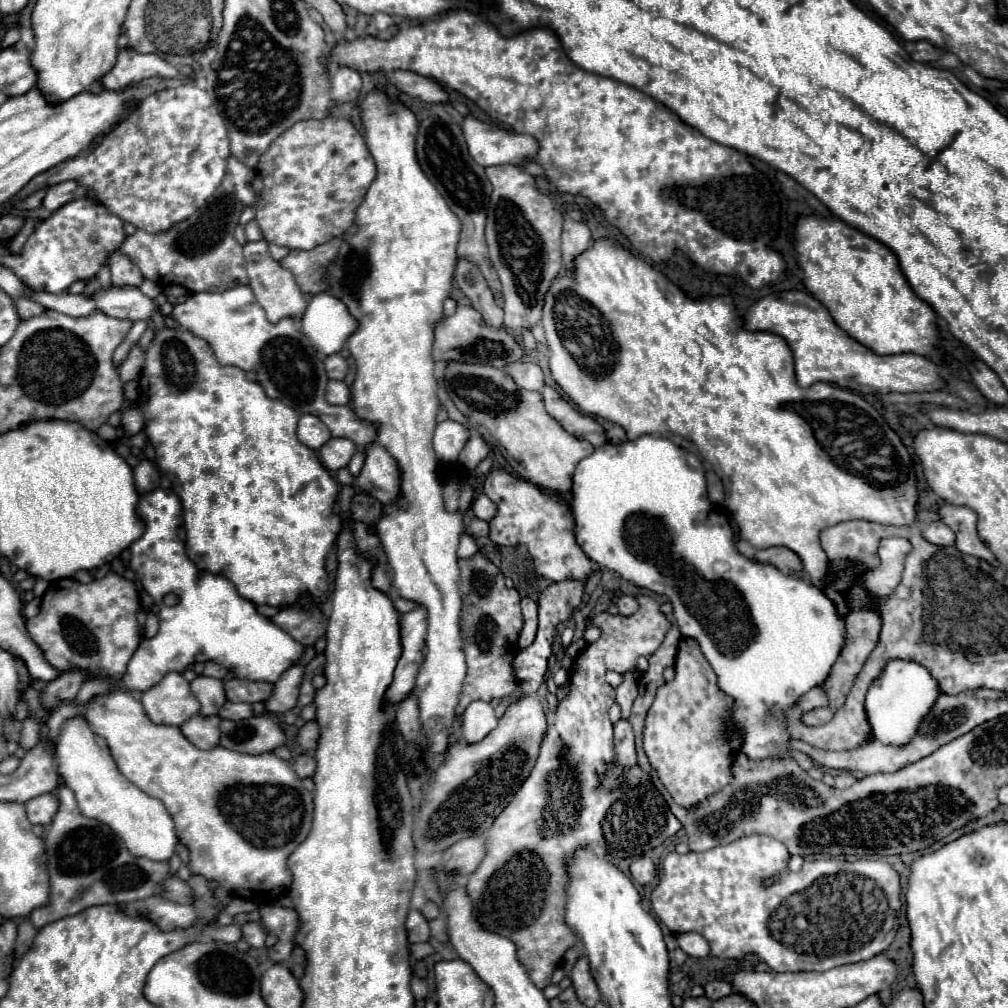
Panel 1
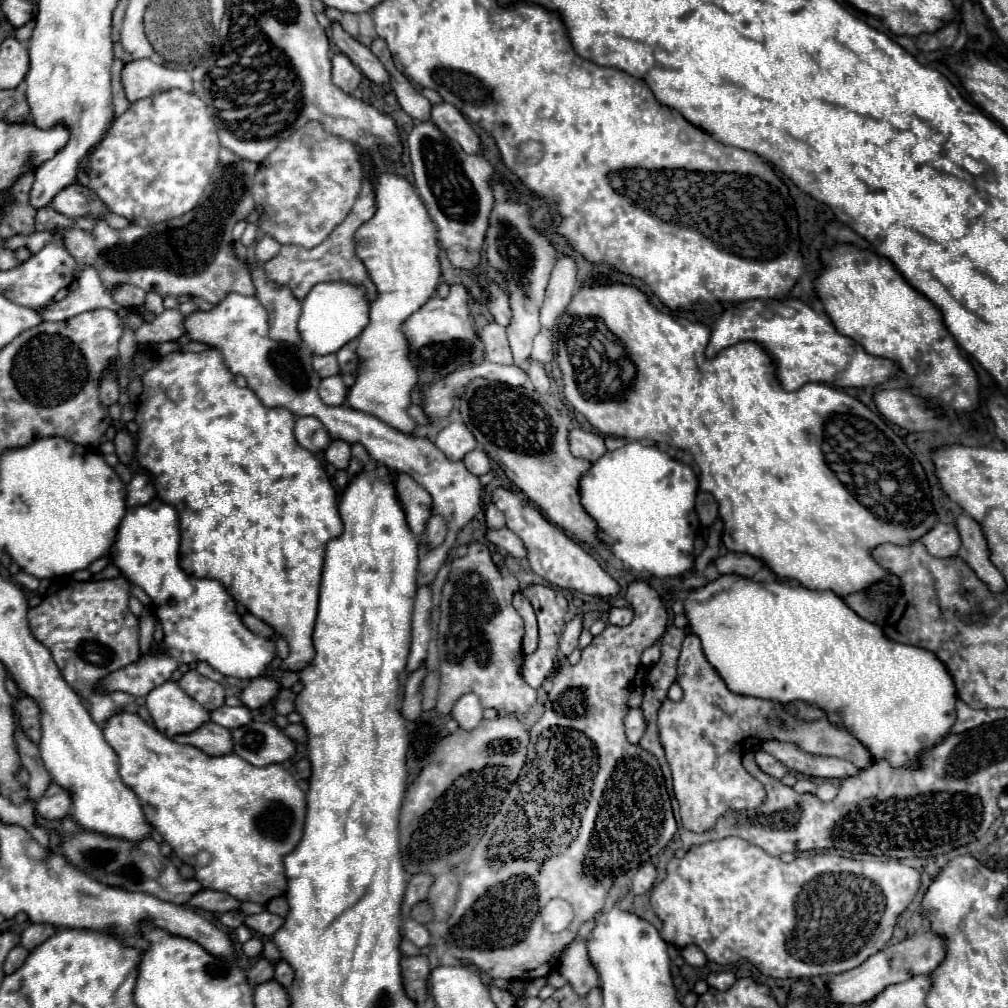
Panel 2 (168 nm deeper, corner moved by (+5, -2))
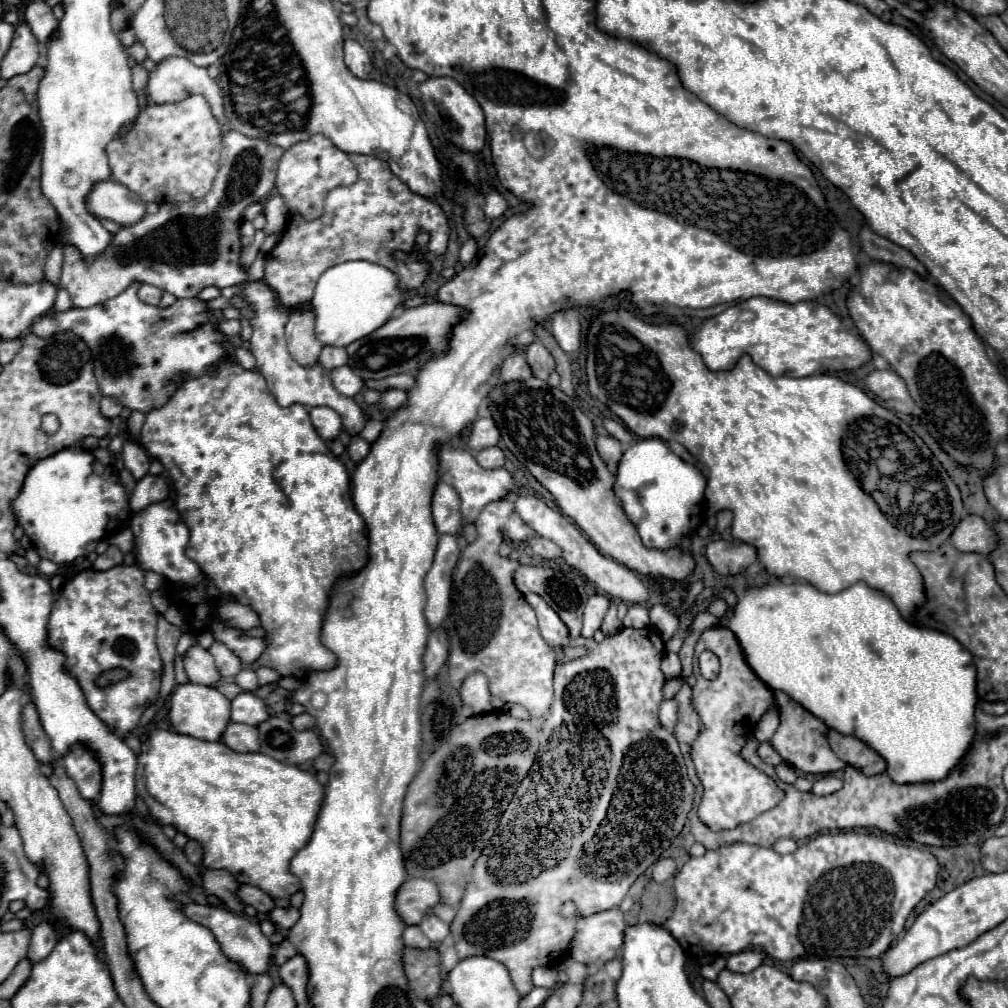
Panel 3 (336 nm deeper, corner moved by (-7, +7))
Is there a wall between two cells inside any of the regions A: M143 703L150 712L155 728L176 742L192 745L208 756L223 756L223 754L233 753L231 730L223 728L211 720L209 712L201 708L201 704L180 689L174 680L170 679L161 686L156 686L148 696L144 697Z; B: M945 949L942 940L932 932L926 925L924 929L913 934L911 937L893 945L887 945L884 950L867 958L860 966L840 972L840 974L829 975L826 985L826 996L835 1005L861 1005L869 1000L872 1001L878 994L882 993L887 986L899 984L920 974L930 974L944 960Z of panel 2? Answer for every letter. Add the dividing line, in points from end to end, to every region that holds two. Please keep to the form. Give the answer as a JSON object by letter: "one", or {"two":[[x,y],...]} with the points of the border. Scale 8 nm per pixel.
{"A":{"two":[[209,719],[192,731],[178,733],[172,738]]},"B":"one"}

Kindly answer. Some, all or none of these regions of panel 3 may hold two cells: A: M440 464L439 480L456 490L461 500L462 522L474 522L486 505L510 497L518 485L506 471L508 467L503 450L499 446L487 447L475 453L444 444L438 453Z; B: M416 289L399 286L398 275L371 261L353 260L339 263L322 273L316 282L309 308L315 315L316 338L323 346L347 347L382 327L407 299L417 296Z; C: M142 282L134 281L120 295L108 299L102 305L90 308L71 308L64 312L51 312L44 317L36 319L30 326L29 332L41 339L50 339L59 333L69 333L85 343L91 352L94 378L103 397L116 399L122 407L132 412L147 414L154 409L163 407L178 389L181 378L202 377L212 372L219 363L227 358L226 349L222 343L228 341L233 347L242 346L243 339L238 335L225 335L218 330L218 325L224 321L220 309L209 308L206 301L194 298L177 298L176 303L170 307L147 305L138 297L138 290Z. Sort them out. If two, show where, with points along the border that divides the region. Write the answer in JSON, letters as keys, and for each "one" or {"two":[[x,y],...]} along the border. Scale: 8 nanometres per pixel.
{"A":{"two":[[474,453],[475,460],[485,468],[505,467]]},"B":"one","C":"one"}

